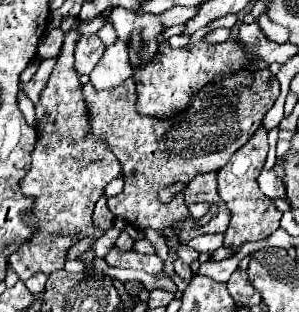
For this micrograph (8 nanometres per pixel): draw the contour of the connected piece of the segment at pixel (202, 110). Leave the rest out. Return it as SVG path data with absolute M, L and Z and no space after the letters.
M269 69L231 75L221 83L207 87L207 91L201 91L187 111L167 121L143 117L135 111L135 83L131 79L107 91L97 91L87 83L83 95L87 99L95 135L111 147L127 177L123 191L107 201L109 209L135 229L151 227L163 231L171 223L185 219L189 209L183 195L175 199L175 203L161 203L157 197L159 191L175 181L189 183L197 173L219 171L225 167L231 155L253 137L265 113L277 101L279 81Z

